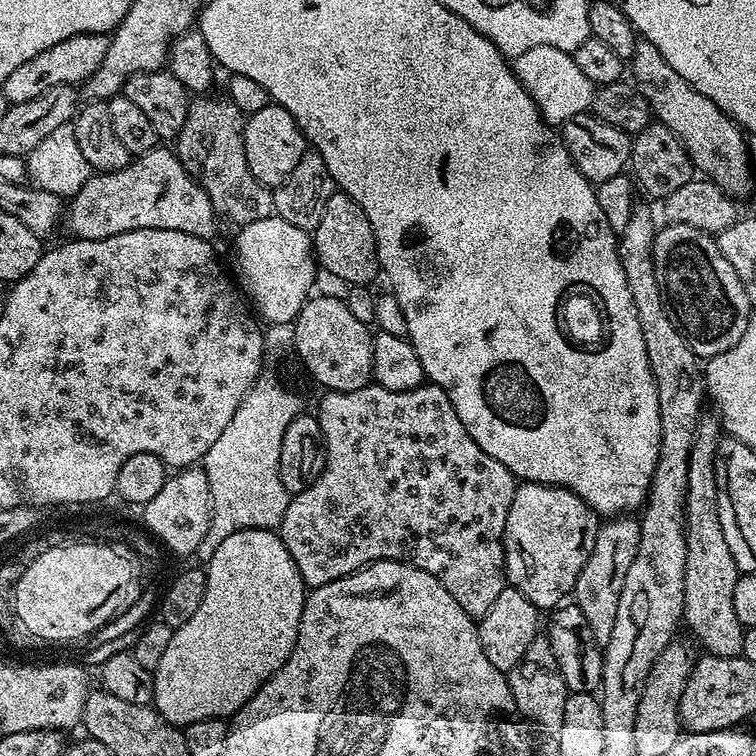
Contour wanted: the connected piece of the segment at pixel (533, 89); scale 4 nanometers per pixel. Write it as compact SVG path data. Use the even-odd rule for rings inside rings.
M530 46L530 50L526 50L526 54L518 54L511 65L518 82L522 82L526 94L534 98L547 124L565 124L567 120L575 120L591 109L594 85L586 74L582 74L582 70L578 70L578 62L574 62L571 52L563 52L554 46Z

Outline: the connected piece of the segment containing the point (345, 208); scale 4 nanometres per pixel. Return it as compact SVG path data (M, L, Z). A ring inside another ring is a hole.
M342 191L333 192L330 202L326 202L326 210L322 210L322 218L316 231L311 233L311 241L315 263L346 278L348 284L368 284L378 271L376 239L370 226L370 218L366 218L362 206L358 206L354 198Z

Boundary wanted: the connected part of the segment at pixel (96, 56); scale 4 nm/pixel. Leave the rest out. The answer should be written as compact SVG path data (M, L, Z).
M83 32L58 42L58 46L50 46L50 50L42 50L42 54L34 54L30 62L22 62L22 66L18 66L18 70L14 70L14 74L10 74L10 78L6 78L2 85L9 105L30 102L30 98L38 98L38 94L54 86L83 85L102 64L102 58L108 49L108 41L109 37L99 32Z

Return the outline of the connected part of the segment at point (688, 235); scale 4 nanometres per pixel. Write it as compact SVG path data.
M665 223L654 238L652 257L664 304L681 334L688 339L694 354L698 358L707 358L729 352L746 332L746 322L753 316L754 306L746 294L746 286L742 286L742 278L738 278L738 274L734 274L734 266L722 258L722 250L718 250L715 239L694 226Z

